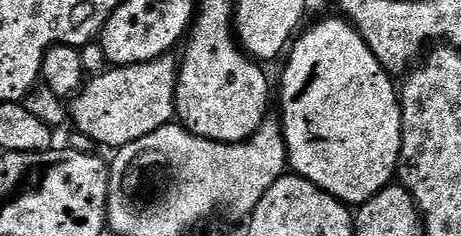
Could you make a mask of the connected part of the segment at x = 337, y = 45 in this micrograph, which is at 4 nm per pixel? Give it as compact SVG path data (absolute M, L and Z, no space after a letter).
M343 17L324 19L316 23L304 36L291 44L288 64L284 67L284 76L280 79L280 107L284 110L282 130L284 144L288 147L288 162L291 170L302 179L309 179L315 187L320 187L345 205L359 205L374 197L383 187L393 182L400 166L400 142L402 141L402 117L400 116L400 97L397 84L392 84L393 76L385 71L384 66L374 57L374 53L366 45L366 41L356 32L355 27Z

